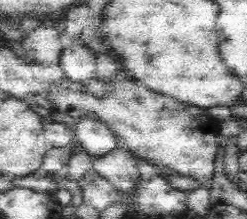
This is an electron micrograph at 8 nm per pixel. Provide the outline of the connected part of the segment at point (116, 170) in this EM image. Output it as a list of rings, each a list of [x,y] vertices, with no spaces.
[[[116,147],[112,153],[104,157],[96,157],[92,166],[98,171],[98,175],[112,183],[116,191],[136,193],[138,164],[134,156],[123,147]]]

